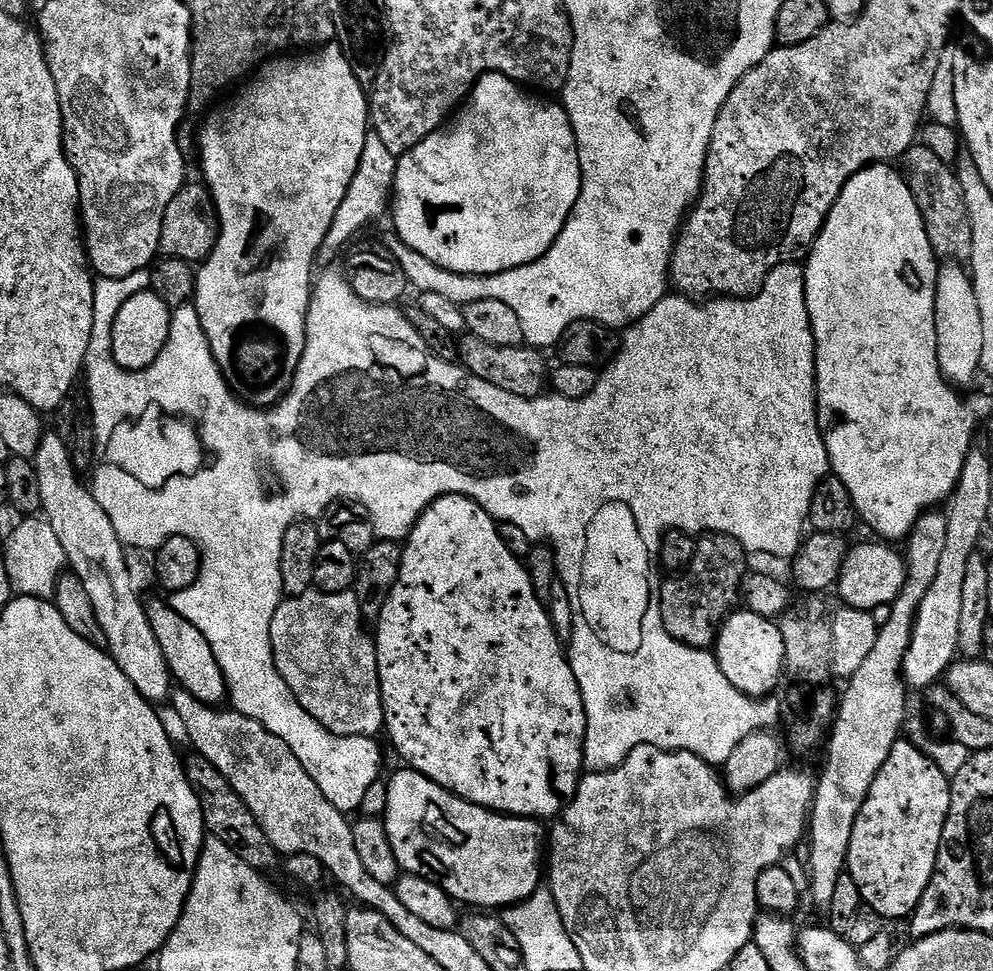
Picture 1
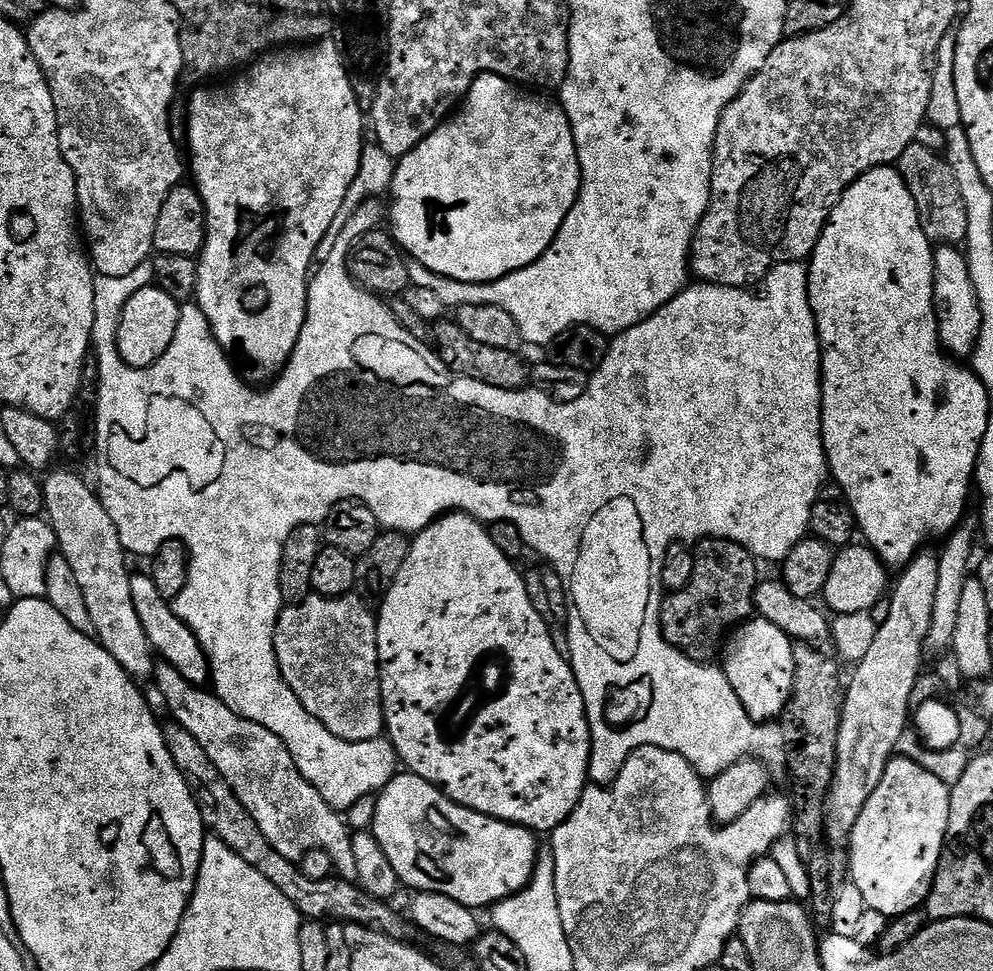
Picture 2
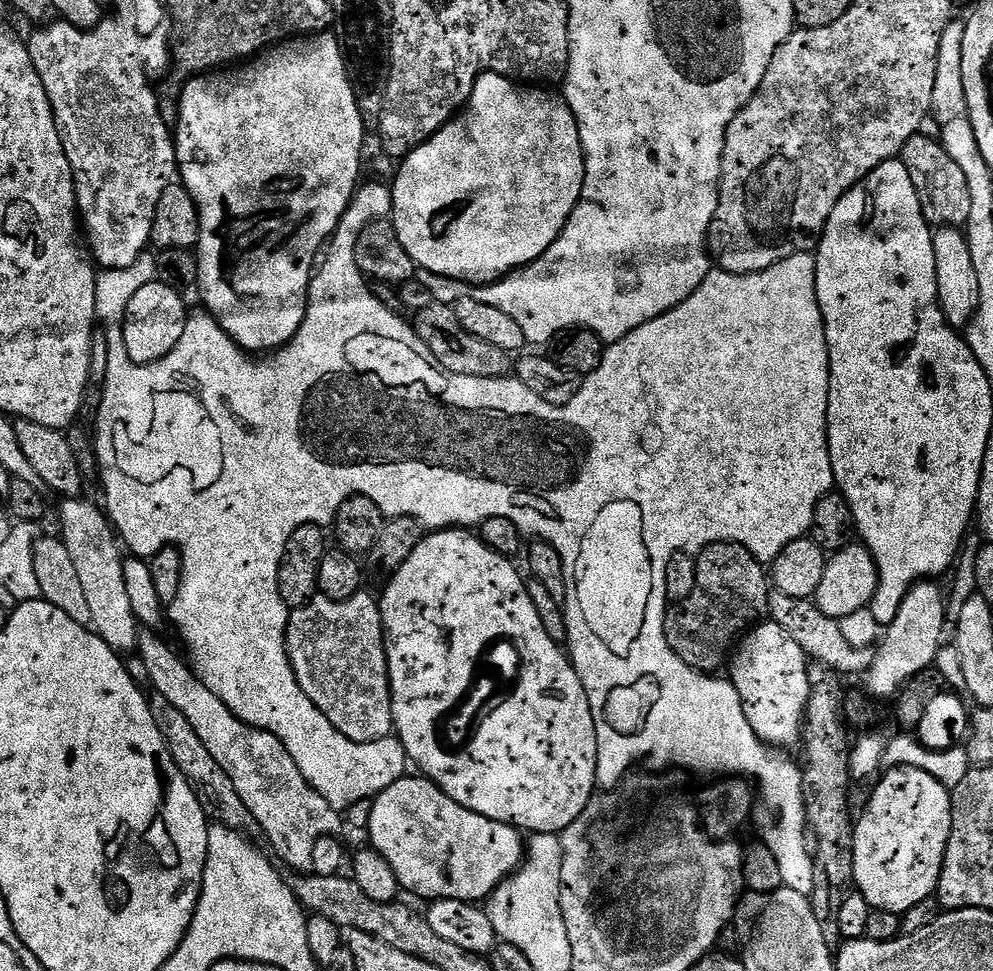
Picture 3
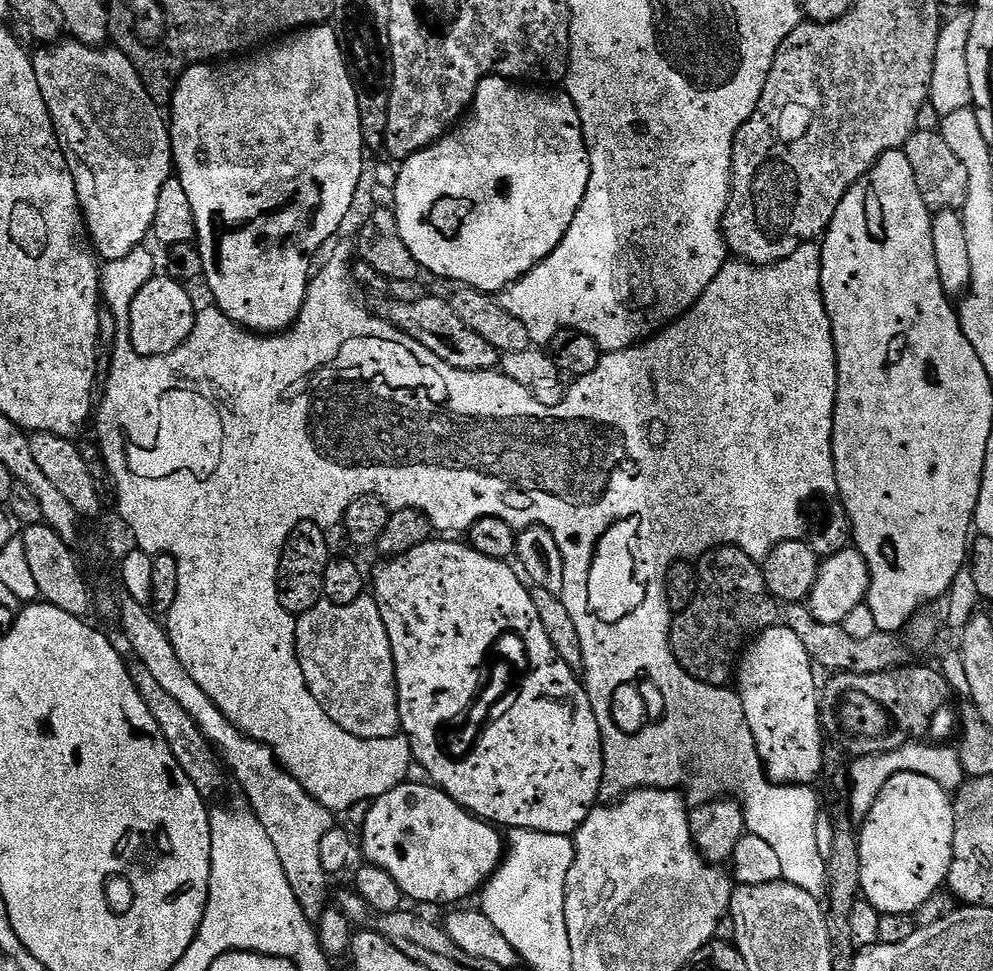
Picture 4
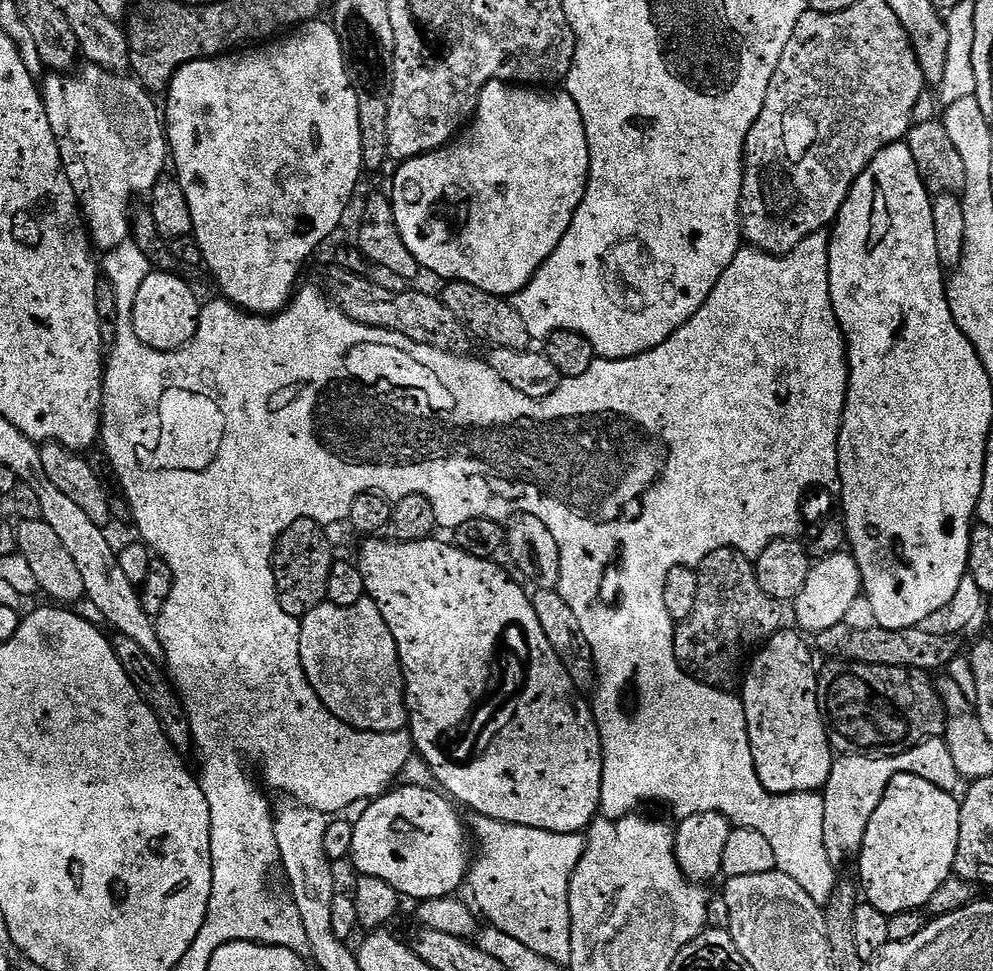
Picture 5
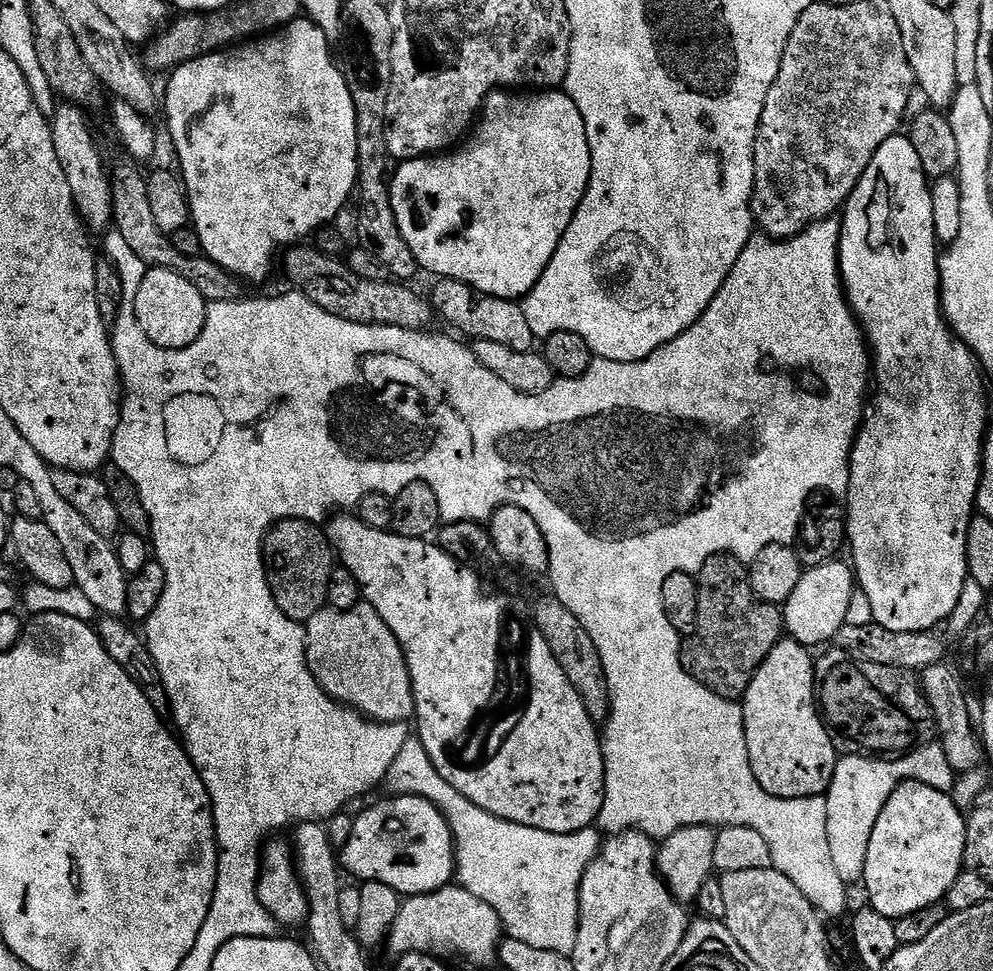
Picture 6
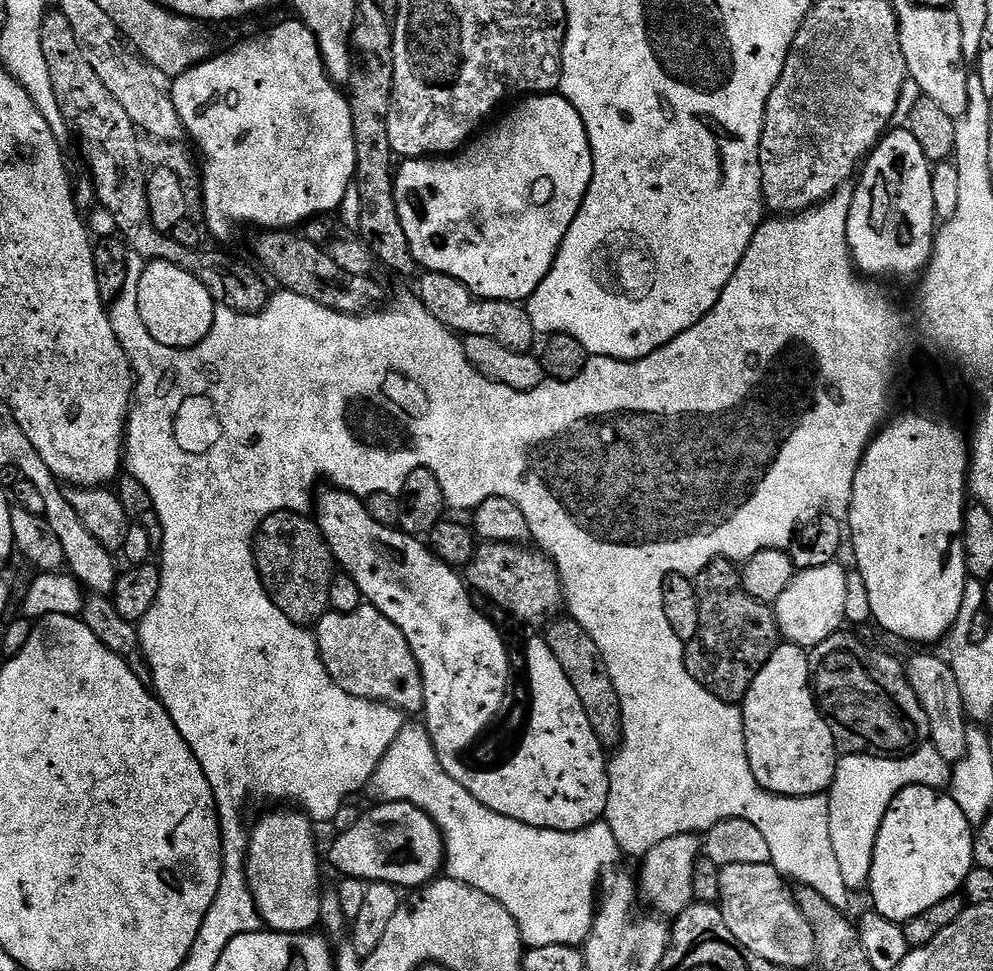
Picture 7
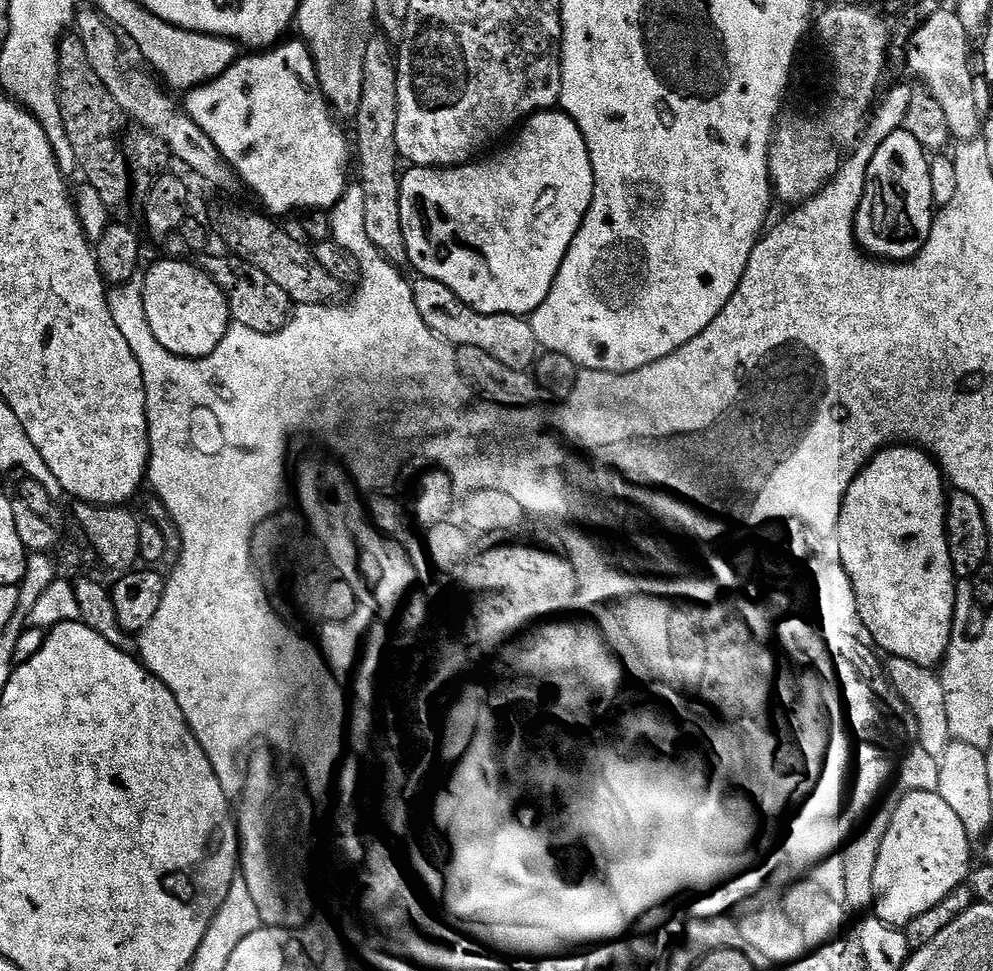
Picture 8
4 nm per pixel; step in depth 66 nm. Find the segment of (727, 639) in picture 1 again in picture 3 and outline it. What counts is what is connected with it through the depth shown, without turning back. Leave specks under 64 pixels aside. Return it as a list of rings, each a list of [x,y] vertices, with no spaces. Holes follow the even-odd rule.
[[[761,622],[741,639],[730,660],[730,679],[742,698],[746,722],[765,744],[781,750],[792,750],[804,735],[804,715],[812,683],[808,677],[810,661],[802,646],[782,630],[782,626]]]

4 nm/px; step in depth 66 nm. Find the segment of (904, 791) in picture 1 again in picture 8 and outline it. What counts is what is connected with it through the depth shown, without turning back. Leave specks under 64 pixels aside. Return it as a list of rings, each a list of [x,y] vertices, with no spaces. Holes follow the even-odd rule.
[[[906,792],[899,799],[892,808],[892,817],[878,850],[878,862],[874,862],[874,912],[883,924],[904,930],[918,917],[934,910],[969,879],[974,868],[974,840],[968,835],[962,818],[954,814],[950,802],[946,802],[939,792]]]

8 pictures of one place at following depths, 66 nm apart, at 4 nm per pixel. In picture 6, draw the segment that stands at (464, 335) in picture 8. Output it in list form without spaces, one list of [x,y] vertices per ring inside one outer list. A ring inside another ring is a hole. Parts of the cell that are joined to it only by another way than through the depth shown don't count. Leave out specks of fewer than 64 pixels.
[[[443,278],[435,281],[432,288],[430,303],[432,311],[440,316],[448,324],[453,324],[460,332],[465,332],[472,340],[489,340],[499,342],[501,346],[510,346],[510,350],[530,352],[534,348],[534,337],[526,322],[526,314],[523,307],[515,300],[503,300],[497,296],[487,296],[468,284],[457,280]]]

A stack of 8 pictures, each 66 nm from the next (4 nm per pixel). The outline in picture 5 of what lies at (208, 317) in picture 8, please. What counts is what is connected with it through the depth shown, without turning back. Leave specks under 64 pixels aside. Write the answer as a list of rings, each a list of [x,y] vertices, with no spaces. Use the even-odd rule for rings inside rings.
[[[153,270],[138,286],[132,307],[134,334],[155,352],[176,352],[192,341],[198,330],[202,300],[180,276],[168,272],[172,270]]]

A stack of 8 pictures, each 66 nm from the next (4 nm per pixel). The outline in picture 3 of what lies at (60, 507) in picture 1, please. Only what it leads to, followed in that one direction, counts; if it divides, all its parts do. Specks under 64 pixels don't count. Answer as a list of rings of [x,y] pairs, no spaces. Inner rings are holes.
[[[68,498],[60,508],[60,529],[58,535],[66,550],[70,550],[70,559],[78,570],[86,602],[90,606],[91,627],[97,636],[101,636],[110,647],[121,654],[137,651],[136,639],[141,634],[134,611],[130,608],[129,595],[125,587],[123,564],[125,557],[118,543],[118,533],[112,527],[105,509],[99,503],[91,504],[85,498]]]

